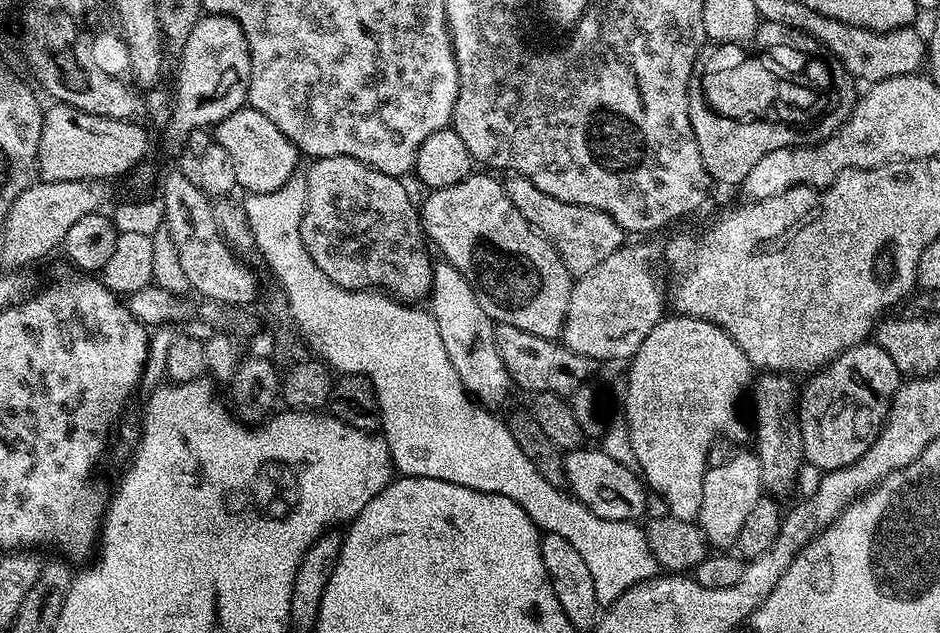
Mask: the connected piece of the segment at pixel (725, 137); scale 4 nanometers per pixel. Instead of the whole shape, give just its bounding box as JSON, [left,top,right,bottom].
[688,78,808,185]

